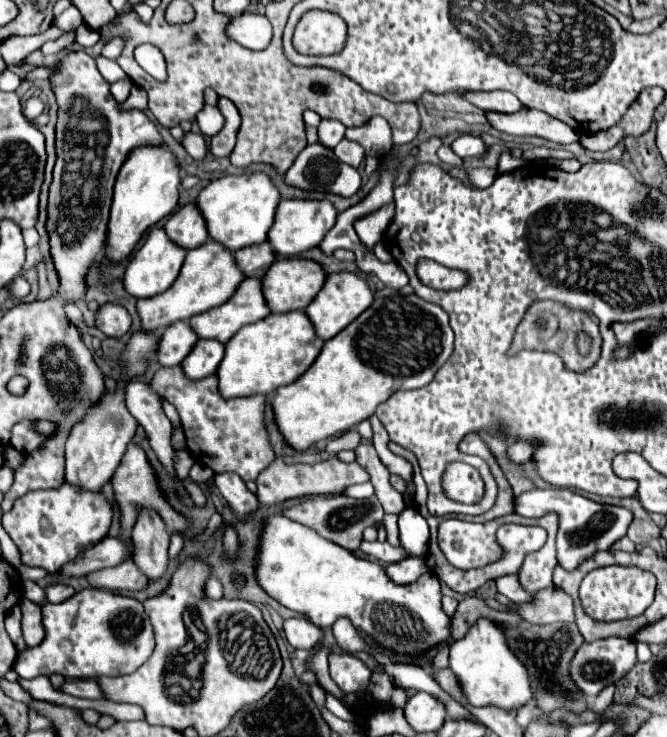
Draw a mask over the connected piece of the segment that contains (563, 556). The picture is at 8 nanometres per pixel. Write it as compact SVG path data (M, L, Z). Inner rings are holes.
M567 488L523 492L521 496L515 498L515 512L527 518L541 518L545 514L557 514L559 518L557 558L559 558L559 564L563 564L563 568L571 568L571 570L577 568L593 552L607 550L615 540L623 538L633 520L633 512L623 506L599 504Z

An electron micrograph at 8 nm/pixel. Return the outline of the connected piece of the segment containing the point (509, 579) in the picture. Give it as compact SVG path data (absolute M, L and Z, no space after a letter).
M507 574L507 576L501 576L501 578L497 578L495 580L497 582L497 590L503 594L503 596L507 596L507 598L511 598L513 602L531 602L531 596L521 588L521 582L519 582L519 578L515 576L515 574Z

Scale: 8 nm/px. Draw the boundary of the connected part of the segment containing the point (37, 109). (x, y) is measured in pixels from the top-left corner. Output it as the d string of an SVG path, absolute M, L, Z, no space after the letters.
M31 98L27 104L25 104L25 110L23 114L29 118L29 120L35 120L39 114L43 114L45 110L45 102L41 98Z

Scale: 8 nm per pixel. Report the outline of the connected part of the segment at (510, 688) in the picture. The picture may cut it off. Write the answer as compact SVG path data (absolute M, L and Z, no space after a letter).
M479 618L465 638L451 644L449 668L455 672L463 686L463 694L473 706L499 706L499 708L521 708L531 700L531 686L527 668L513 654L505 640L505 632L489 618Z

